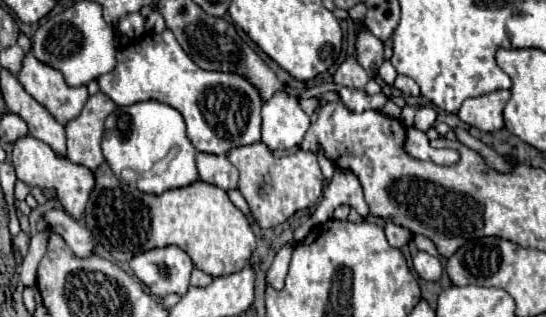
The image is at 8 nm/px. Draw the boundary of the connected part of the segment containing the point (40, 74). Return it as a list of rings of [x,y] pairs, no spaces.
[[[34,50],[26,54],[18,80],[26,92],[38,100],[60,124],[66,124],[78,116],[88,100],[86,86],[68,86],[56,68],[46,66],[34,56]]]

